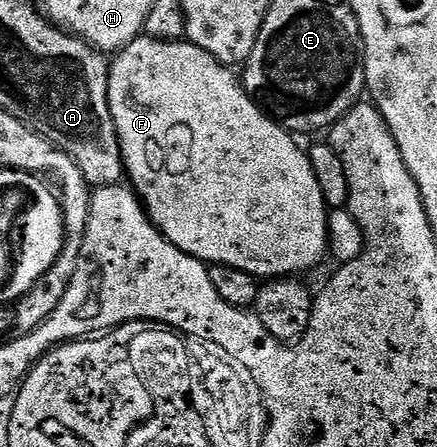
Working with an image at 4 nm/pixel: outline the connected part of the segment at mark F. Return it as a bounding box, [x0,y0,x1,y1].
[108,36,329,280]

